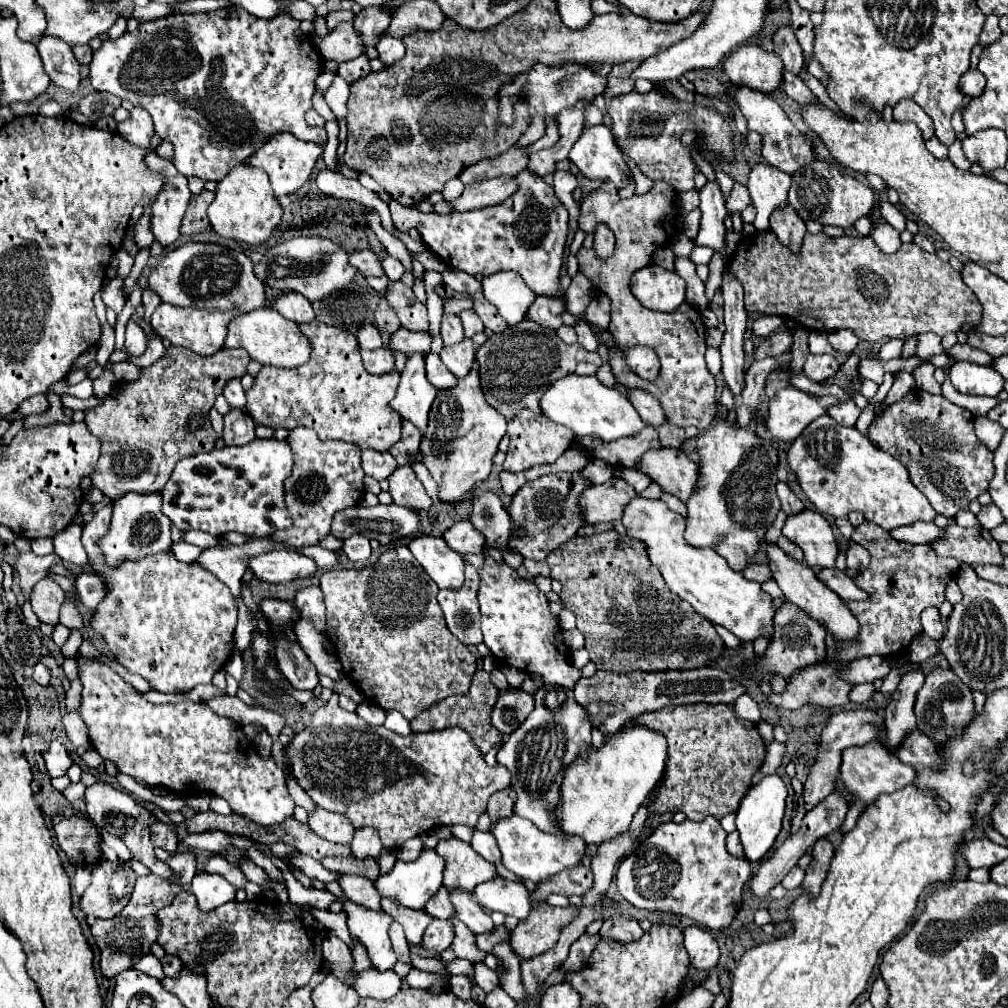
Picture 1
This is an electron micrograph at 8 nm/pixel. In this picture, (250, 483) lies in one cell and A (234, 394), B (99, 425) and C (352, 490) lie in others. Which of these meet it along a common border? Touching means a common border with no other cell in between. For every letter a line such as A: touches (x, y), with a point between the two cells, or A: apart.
A: apart
B: touches (178, 462)
C: touches (284, 490)

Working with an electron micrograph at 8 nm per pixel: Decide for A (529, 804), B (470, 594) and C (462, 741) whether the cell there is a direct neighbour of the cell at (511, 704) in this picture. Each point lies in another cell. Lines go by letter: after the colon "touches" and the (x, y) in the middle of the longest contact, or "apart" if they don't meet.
A: touches (526, 717)
B: apart
C: apart

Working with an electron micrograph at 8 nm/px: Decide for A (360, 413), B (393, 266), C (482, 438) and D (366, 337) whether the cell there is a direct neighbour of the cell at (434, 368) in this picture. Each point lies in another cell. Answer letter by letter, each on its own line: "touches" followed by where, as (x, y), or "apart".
A: apart
B: apart
C: touches (450, 388)
D: apart

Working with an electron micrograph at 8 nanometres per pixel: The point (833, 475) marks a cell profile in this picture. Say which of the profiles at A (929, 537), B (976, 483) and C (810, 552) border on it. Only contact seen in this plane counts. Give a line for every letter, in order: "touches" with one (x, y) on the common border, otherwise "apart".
A: touches (912, 523)
B: touches (910, 478)
C: touches (822, 514)

